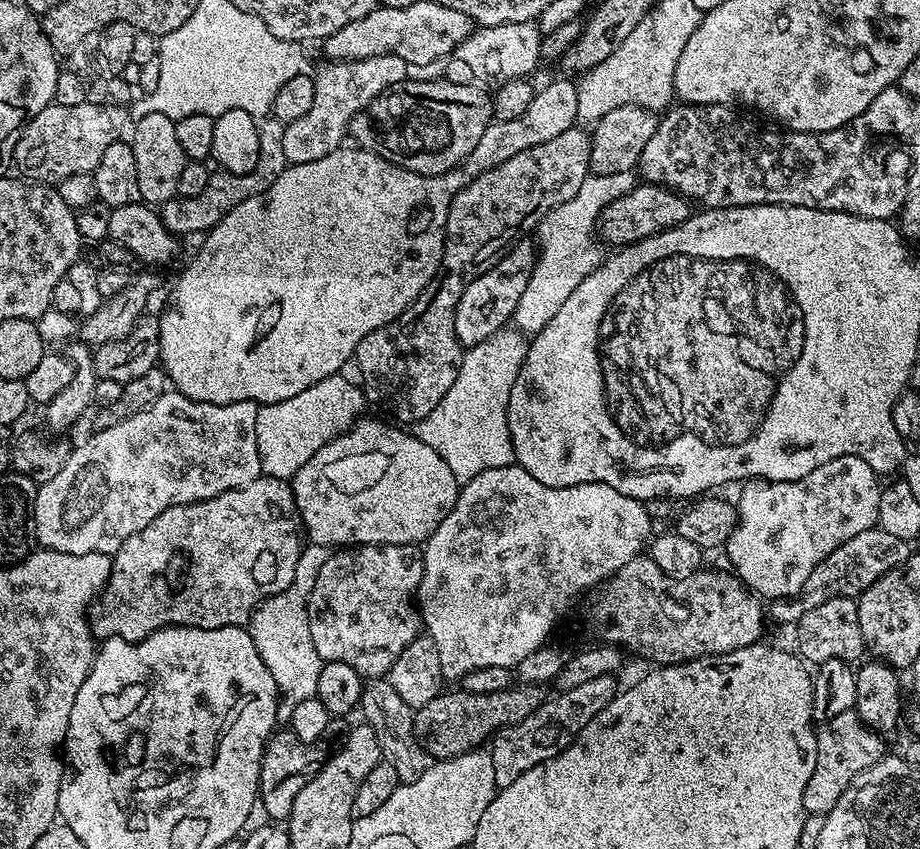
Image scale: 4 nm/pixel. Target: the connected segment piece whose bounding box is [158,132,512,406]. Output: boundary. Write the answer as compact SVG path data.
M488 132L482 136L478 146L458 168L452 168L440 176L423 176L400 168L394 162L382 158L373 152L367 152L359 146L341 146L326 154L326 158L318 158L318 162L294 164L284 169L284 173L262 194L254 198L246 198L218 226L207 233L199 241L200 249L196 257L188 264L188 269L176 280L172 288L172 301L164 313L159 313L160 321L160 363L164 373L168 375L171 387L186 398L211 404L229 404L230 402L246 402L253 400L257 406L286 402L286 398L294 398L294 394L302 394L314 382L322 382L322 378L330 378L339 373L342 362L355 357L358 342L370 334L370 330L378 330L378 326L386 326L422 294L422 290L440 271L442 254L444 253L444 231L450 214L452 200L476 176L490 170L488 164L498 166L506 162L504 156L512 152L512 140L504 140L504 136L496 136L496 132Z

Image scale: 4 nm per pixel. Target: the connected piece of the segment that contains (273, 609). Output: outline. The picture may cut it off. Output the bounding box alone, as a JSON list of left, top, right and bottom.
[246,543,329,722]

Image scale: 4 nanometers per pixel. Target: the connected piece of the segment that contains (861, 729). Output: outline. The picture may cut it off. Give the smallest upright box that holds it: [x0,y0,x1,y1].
[800,710,885,817]

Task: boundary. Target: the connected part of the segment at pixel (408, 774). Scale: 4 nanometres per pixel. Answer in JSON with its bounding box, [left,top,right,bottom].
[359,677,432,784]

